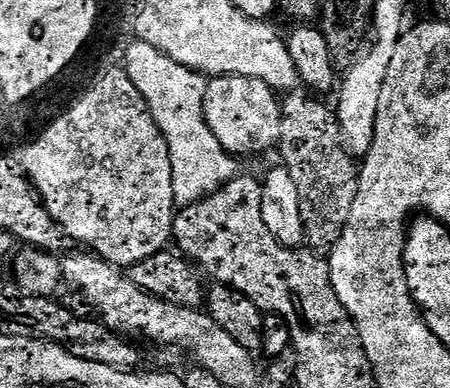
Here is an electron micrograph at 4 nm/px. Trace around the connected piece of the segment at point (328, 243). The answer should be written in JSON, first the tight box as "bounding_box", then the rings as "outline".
{"bounding_box":[278,92,360,252],"outline":[[[292,92],[281,101],[278,155],[284,161],[281,162],[283,169],[290,172],[294,185],[298,187],[307,249],[331,252],[348,224],[360,180],[357,163],[344,142],[335,109],[316,98],[319,97]]]}

